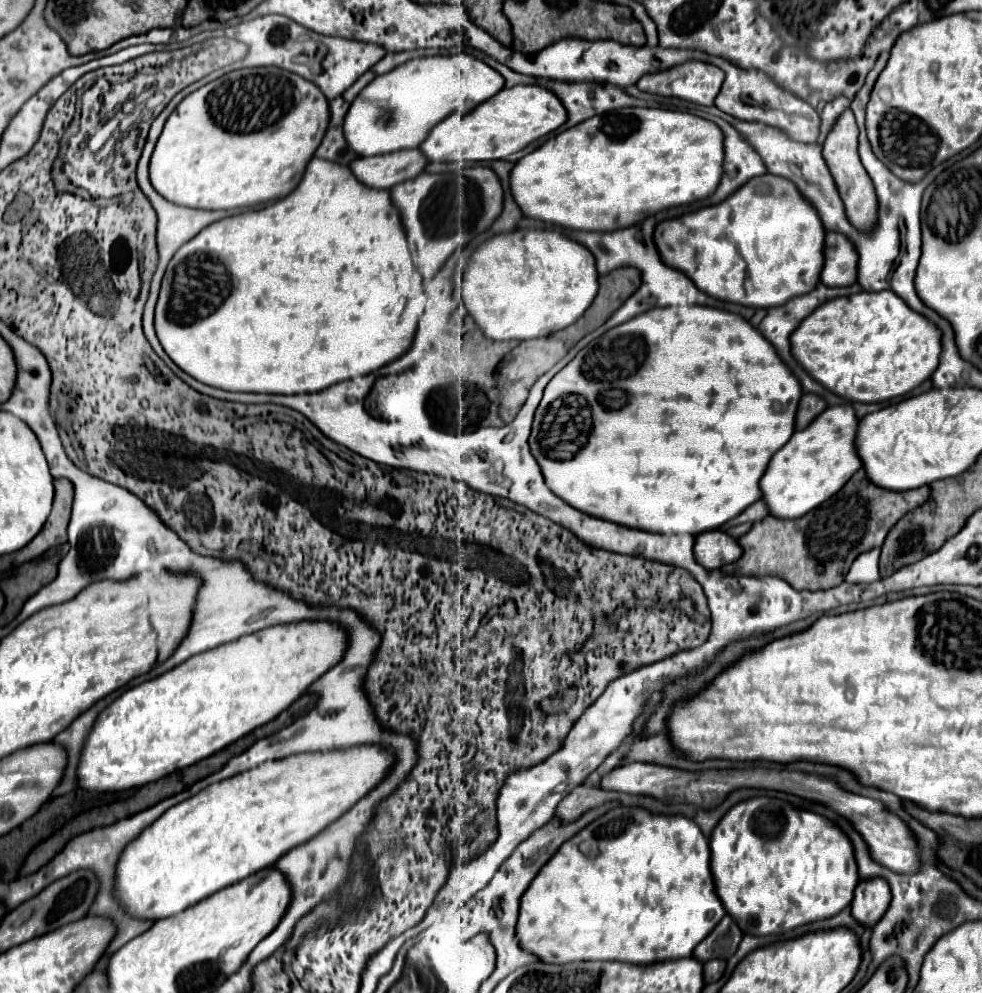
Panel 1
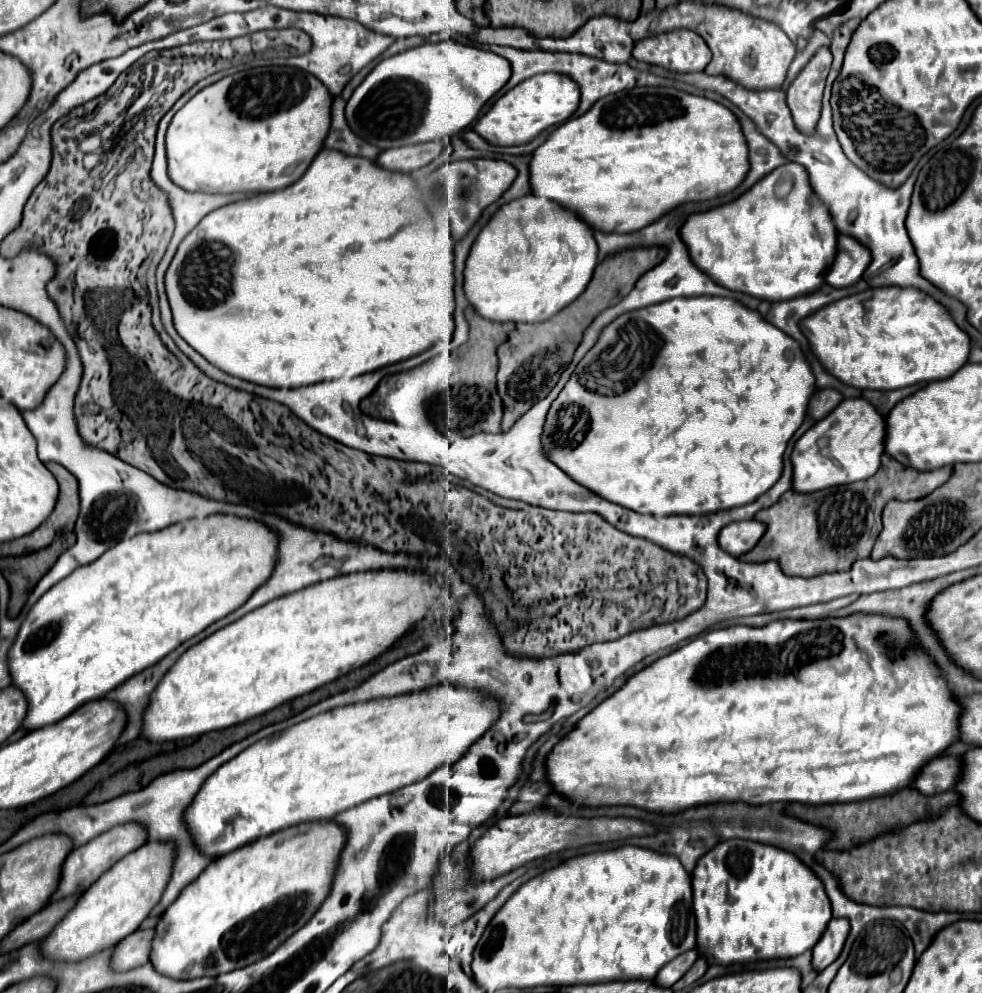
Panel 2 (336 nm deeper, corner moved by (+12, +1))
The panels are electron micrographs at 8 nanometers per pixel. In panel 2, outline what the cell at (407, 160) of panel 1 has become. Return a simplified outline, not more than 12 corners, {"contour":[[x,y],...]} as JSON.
{"contour":[[446,142],[380,152],[376,164],[392,172],[412,172],[430,164]]}

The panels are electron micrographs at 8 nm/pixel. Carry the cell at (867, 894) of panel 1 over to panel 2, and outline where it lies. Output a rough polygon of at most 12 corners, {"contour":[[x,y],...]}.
{"contour":[[832,918],[812,950],[816,970],[830,966],[850,934],[846,918]]}

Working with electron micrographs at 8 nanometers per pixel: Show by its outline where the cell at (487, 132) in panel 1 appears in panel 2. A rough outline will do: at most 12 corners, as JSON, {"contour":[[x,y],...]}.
{"contour":[[536,74],[476,122],[492,146],[520,146],[566,122],[576,82]]}

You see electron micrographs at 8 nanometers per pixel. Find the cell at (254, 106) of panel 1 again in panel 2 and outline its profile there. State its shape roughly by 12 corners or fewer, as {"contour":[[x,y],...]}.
{"contour":[[264,66],[192,96],[166,130],[188,192],[294,184],[332,94]]}

